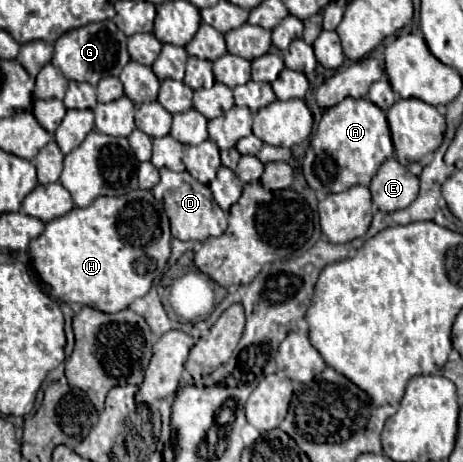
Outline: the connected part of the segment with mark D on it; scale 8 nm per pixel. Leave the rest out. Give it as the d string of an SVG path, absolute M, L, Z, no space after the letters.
M161 169L161 181L151 189L155 199L163 205L169 221L171 221L171 235L181 239L181 241L205 241L207 237L221 235L227 229L226 211L219 209L215 205L215 199L209 191L207 185L199 183L193 179L187 171L171 171L171 169Z

